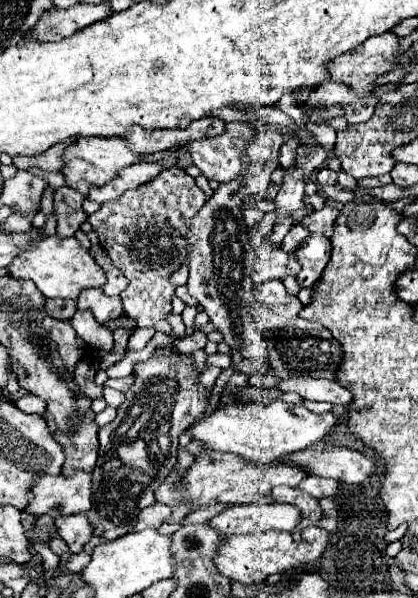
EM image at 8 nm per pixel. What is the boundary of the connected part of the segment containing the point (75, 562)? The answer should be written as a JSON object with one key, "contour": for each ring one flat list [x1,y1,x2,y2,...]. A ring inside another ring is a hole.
{"contour":[[81,552,81,554,73,554,73,556,69,558,69,562,67,562,63,568,59,568,59,572,57,572,57,574,65,572,65,570,79,572,81,568,85,568,85,566,89,564,89,560,91,560,91,554,85,554,85,552]]}

